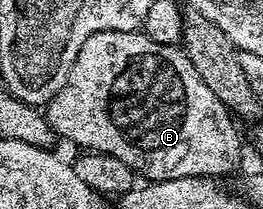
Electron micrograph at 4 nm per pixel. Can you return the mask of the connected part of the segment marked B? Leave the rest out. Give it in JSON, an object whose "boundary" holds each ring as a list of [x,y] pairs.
{"boundary":[[[99,31],[91,35],[79,47],[75,63],[69,68],[69,74],[57,88],[52,99],[44,106],[45,118],[49,121],[49,126],[53,128],[54,134],[58,138],[66,137],[73,145],[81,145],[82,150],[95,153],[109,153],[115,159],[123,159],[127,167],[131,167],[134,174],[145,176],[146,182],[170,181],[171,179],[183,179],[184,177],[211,177],[221,179],[224,173],[229,173],[241,161],[241,137],[237,134],[237,129],[233,126],[234,118],[231,116],[225,104],[218,99],[215,91],[199,79],[195,67],[191,67],[189,56],[185,54],[184,48],[177,45],[164,45],[155,43],[144,31]]]}

